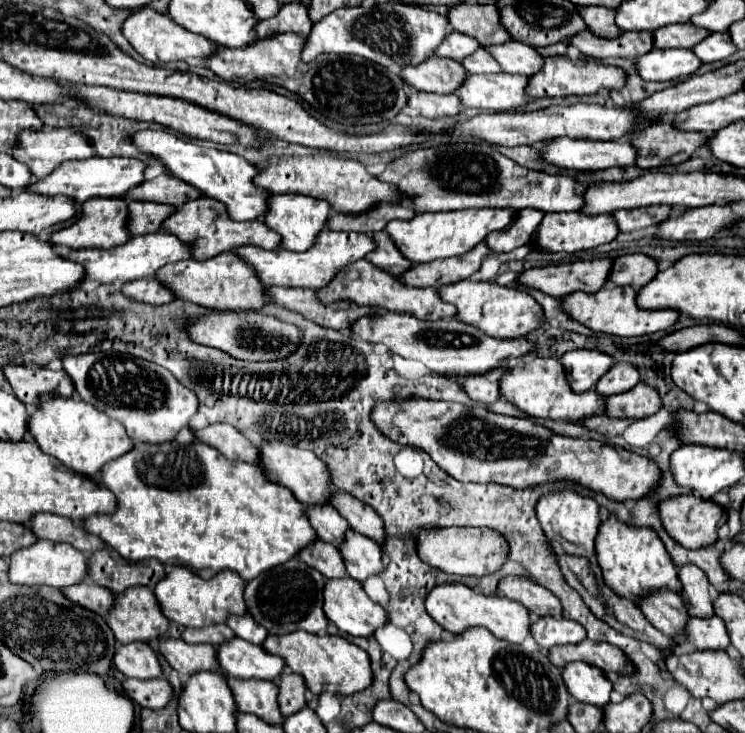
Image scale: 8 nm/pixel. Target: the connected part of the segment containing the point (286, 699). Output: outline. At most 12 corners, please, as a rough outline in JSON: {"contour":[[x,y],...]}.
{"contour":[[282,671],[278,707],[284,716],[306,707],[300,675]]}

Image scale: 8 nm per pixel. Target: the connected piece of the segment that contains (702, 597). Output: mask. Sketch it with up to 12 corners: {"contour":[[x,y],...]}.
{"contour":[[696,565],[678,569],[680,597],[694,617],[714,615],[710,583]]}

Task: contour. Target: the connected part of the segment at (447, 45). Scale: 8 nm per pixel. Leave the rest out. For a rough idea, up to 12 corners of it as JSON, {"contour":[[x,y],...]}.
{"contour":[[452,31],[436,49],[436,55],[462,61],[480,49],[470,35]]}

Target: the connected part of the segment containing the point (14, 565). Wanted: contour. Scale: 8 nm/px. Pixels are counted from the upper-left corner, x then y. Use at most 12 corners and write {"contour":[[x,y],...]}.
{"contour":[[38,539],[14,551],[14,585],[70,587],[86,579],[86,555]]}

